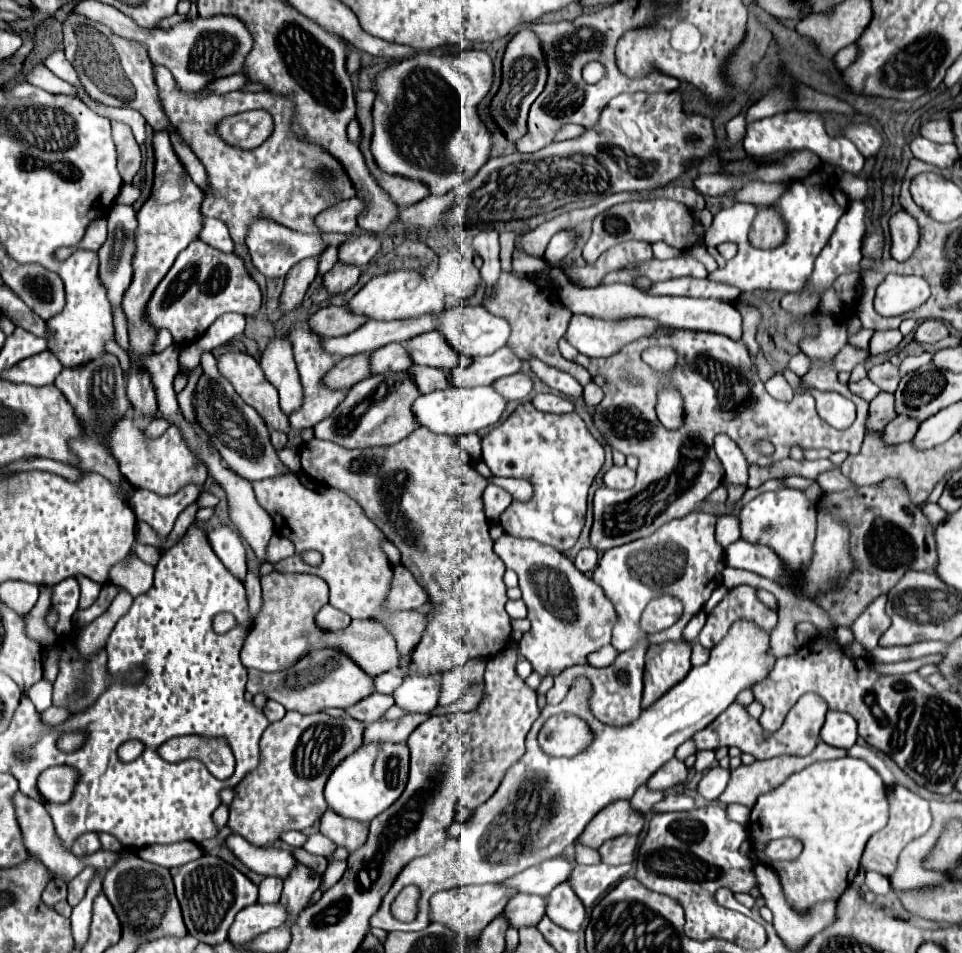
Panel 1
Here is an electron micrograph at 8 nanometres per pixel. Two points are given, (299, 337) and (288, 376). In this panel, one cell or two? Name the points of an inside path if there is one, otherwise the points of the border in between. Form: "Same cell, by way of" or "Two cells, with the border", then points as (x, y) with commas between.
Two cells, with the border (283, 334), (291, 343), (294, 361), (297, 365), (303, 389), (302, 406), (297, 408), (297, 411), (290, 413), (289, 416)

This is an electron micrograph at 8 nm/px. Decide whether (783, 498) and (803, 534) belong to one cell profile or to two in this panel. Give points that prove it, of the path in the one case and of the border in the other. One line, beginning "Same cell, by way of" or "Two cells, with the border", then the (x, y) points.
Same cell, by way of (799, 515)

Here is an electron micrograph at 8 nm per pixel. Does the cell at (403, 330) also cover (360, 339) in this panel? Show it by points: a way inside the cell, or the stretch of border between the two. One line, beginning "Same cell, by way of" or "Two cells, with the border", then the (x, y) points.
Same cell, by way of (379, 340)

